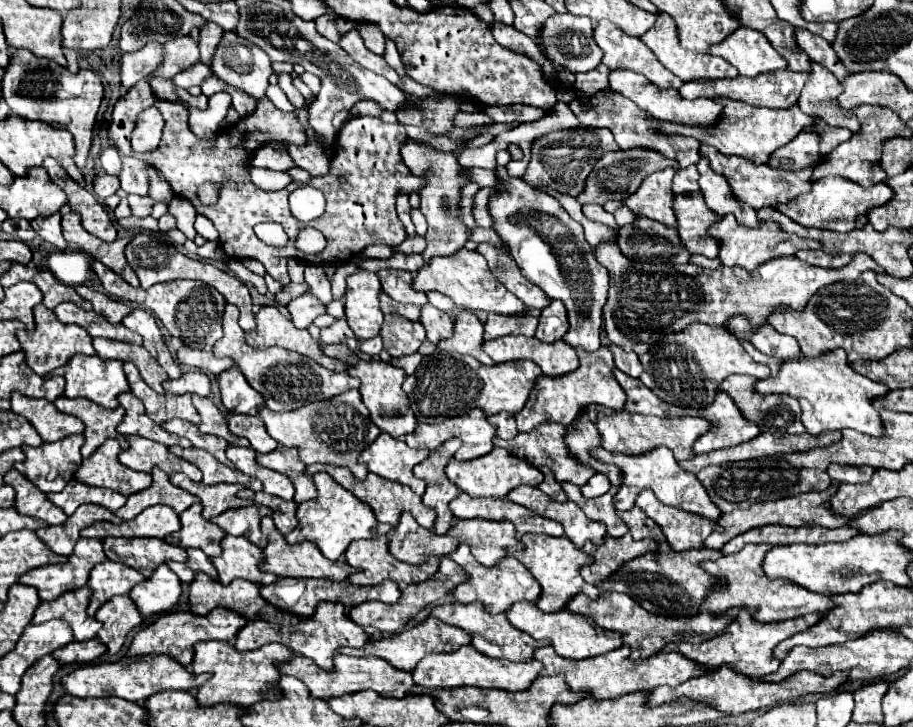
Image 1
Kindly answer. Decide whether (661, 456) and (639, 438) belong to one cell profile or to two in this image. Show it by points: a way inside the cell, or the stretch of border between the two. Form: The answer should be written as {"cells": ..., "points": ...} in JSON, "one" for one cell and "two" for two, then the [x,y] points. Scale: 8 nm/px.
{"cells":"two","points":[[601,446],[606,451],[610,451],[610,453],[626,455],[646,454],[646,451],[666,446],[673,451],[677,460]]}

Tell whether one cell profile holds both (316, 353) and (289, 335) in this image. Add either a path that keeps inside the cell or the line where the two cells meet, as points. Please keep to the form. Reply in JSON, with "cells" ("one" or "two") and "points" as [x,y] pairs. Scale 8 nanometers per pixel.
{"cells":"one","points":[[303,347]]}

